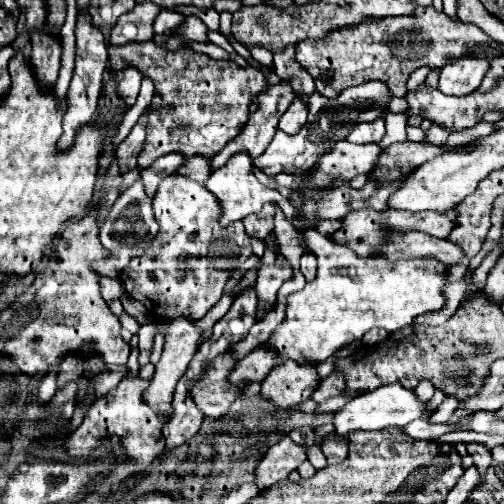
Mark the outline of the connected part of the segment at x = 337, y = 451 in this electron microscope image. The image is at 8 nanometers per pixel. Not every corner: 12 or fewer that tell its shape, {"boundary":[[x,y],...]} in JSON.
{"boundary":[[326,435],[322,453],[330,465],[340,463],[348,453],[348,439]]}

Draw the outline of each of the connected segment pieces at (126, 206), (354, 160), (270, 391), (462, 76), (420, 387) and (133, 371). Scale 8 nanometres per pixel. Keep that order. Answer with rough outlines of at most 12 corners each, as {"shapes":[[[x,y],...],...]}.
{"shapes":[[[138,179],[100,229],[110,259],[96,271],[118,277],[148,249],[158,227]],[[338,141],[304,187],[330,187],[336,177],[368,175],[380,143]],[[284,359],[262,381],[262,397],[280,407],[310,399],[316,367]],[[490,45],[448,63],[438,89],[468,95],[490,69],[484,57]],[[422,380],[414,392],[422,401],[429,401],[435,389],[430,381]],[[132,348],[127,361],[125,377],[135,377],[140,365],[139,349]]]}

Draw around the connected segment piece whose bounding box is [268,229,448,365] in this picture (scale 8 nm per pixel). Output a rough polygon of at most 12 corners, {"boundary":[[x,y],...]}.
{"boundary":[[304,231],[318,275],[270,347],[316,365],[446,303],[438,259],[358,259]]}

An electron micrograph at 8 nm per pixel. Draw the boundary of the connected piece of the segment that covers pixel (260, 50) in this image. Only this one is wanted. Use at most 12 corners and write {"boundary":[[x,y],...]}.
{"boundary":[[264,47],[249,49],[252,58],[273,65],[273,54]]}

